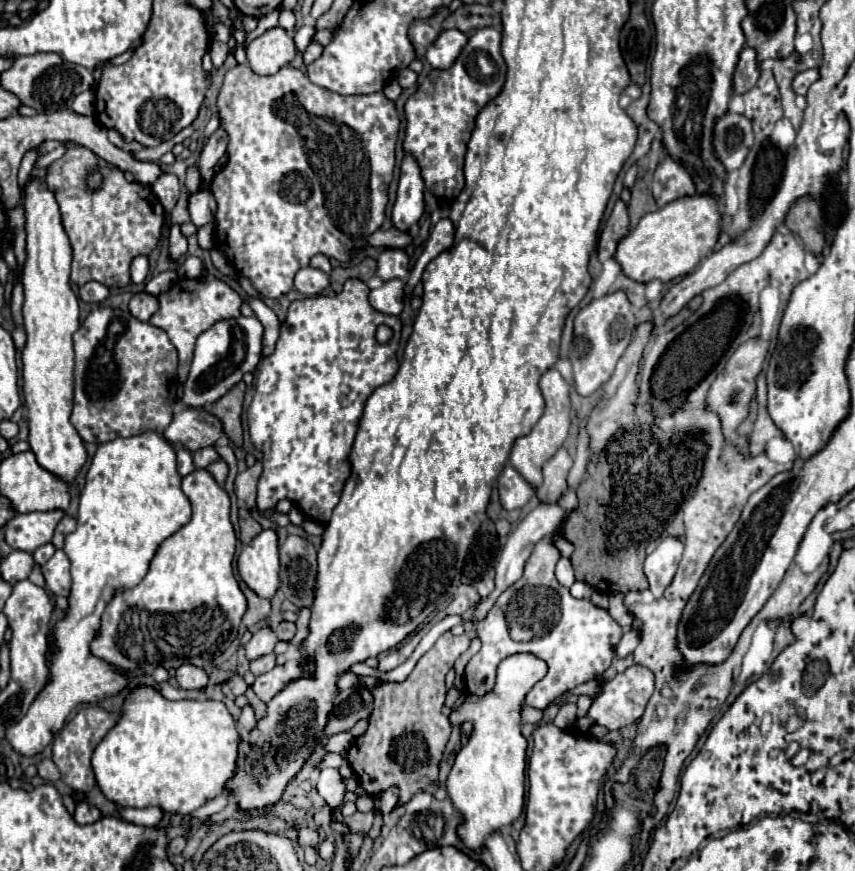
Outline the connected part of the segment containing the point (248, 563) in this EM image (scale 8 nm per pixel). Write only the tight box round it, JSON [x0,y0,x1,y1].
[237,529,279,599]

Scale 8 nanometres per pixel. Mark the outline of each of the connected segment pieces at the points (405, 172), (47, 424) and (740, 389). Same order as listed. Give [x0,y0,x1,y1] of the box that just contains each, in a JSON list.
[[393,155,425,229],[21,177,87,483],[709,339,769,437]]

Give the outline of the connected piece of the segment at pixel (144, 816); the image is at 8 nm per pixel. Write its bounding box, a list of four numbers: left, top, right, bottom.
[121,807,163,827]

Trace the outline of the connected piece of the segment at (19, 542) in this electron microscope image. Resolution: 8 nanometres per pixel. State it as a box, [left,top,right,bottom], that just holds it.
[5,511,63,553]

